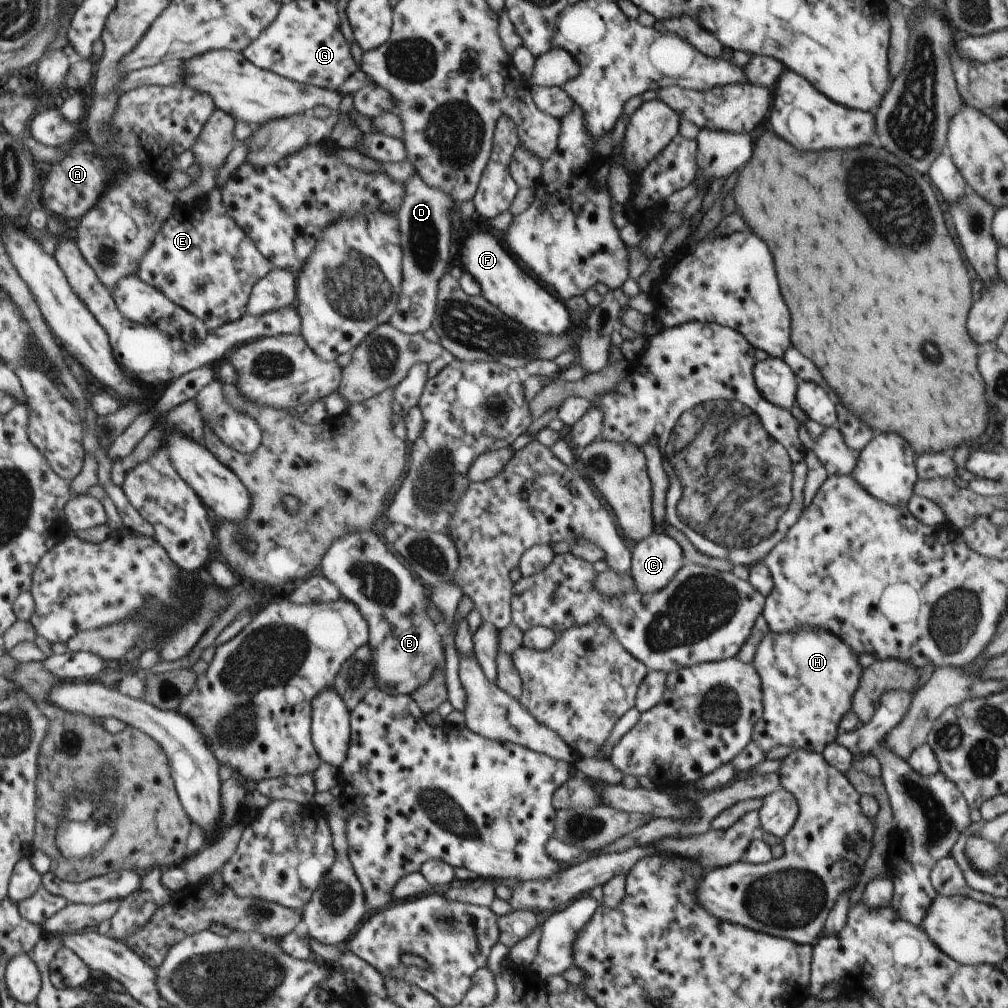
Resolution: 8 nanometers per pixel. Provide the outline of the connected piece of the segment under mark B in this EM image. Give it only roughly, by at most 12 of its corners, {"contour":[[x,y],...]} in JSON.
{"contour":[[374,531],[319,567],[368,623],[376,687],[445,670],[424,585]]}

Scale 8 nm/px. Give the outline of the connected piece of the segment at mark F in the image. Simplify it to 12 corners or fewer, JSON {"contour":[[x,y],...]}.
{"contour":[[499,235],[460,240],[481,295],[520,326],[570,330],[564,301],[516,263]]}

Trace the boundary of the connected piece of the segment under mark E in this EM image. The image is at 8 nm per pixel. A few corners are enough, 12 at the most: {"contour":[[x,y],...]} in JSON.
{"contour":[[220,188],[176,206],[137,275],[210,330],[275,266]]}

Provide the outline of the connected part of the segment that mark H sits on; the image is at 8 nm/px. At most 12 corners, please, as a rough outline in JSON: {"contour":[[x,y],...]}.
{"contour":[[766,633],[752,741],[821,753],[864,670],[841,638]]}

